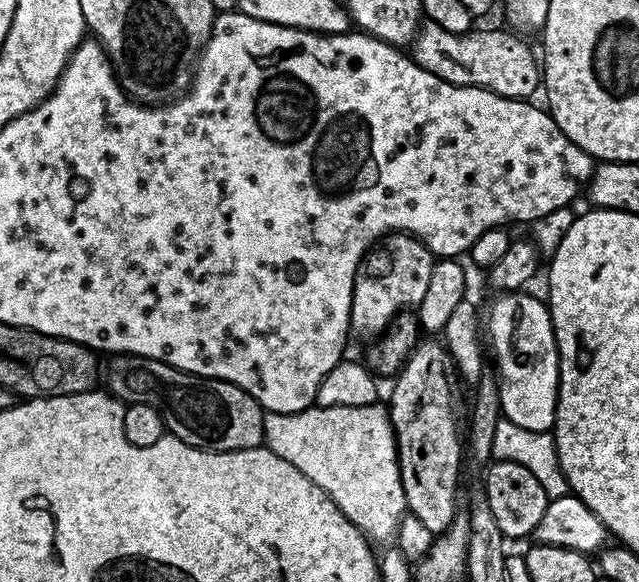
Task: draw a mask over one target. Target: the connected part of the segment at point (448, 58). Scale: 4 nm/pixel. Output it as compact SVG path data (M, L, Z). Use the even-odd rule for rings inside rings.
M424 21L410 54L419 67L442 77L442 81L450 81L455 87L485 87L508 99L531 98L542 83L539 60L521 36L503 30L473 29L450 33L450 29L442 29L442 25Z

